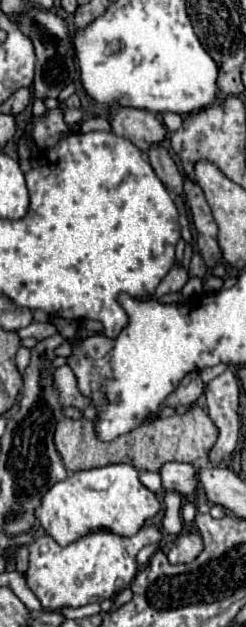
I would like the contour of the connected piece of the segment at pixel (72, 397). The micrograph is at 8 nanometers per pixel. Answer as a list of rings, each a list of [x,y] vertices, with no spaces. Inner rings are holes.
[[[67,366],[57,368],[55,386],[59,390],[59,398],[61,398],[63,406],[77,406],[79,410],[85,410],[89,406],[89,398],[79,392],[77,378],[71,368],[67,368]]]

